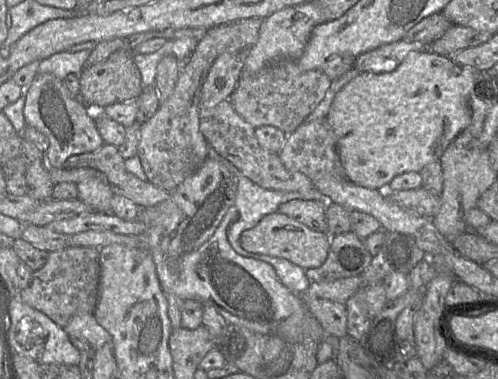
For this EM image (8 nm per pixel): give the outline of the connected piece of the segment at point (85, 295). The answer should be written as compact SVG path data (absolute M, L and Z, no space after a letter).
M68 246L50 252L46 264L33 272L28 285L21 290L22 301L62 328L76 315L93 314L99 298L99 257L99 248L91 246Z

